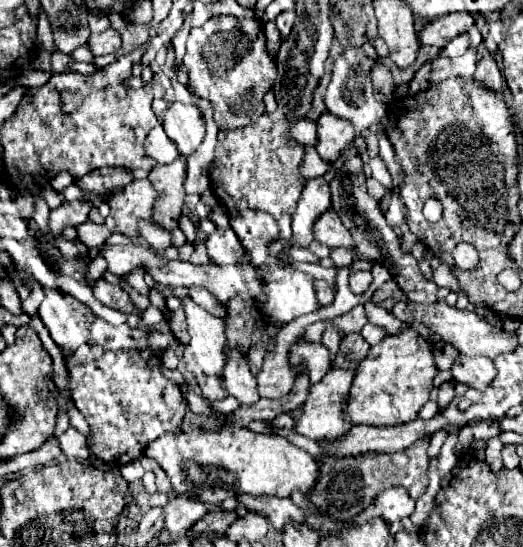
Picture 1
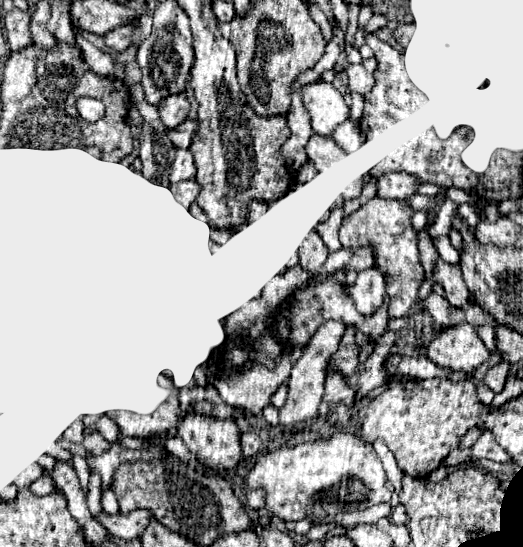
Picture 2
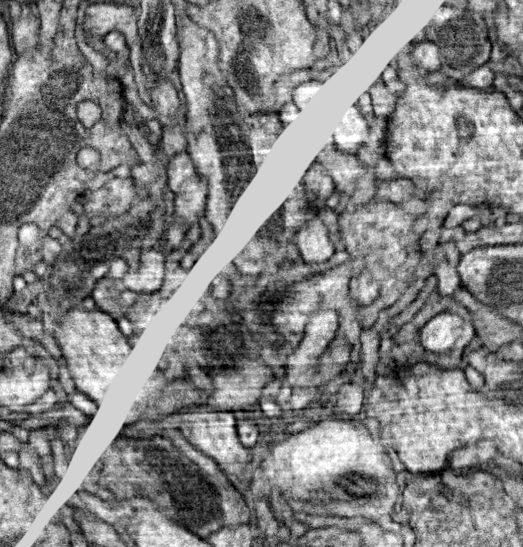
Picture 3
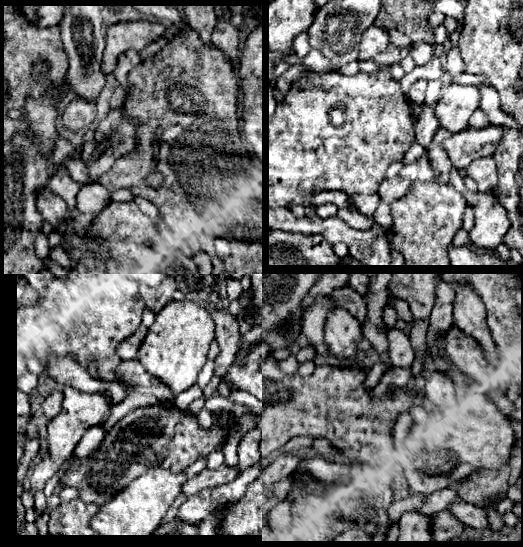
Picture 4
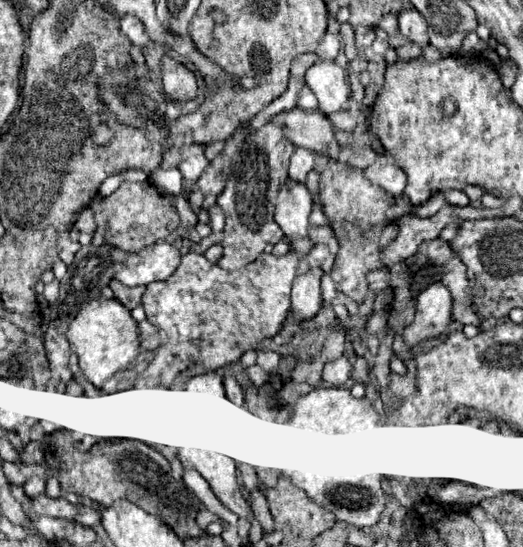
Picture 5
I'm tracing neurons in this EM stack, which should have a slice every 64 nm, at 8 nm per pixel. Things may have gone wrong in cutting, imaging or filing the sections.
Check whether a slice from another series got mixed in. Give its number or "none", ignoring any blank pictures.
none

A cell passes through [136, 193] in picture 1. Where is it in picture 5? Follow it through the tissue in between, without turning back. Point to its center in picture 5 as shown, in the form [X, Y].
[357, 212]

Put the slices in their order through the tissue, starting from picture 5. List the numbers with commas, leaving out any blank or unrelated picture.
5, 4, 3, 2, 1

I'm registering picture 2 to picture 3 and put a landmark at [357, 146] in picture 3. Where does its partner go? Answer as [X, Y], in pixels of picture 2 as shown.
[333, 124]

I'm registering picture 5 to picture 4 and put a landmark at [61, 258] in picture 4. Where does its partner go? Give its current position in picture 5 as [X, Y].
[198, 236]

